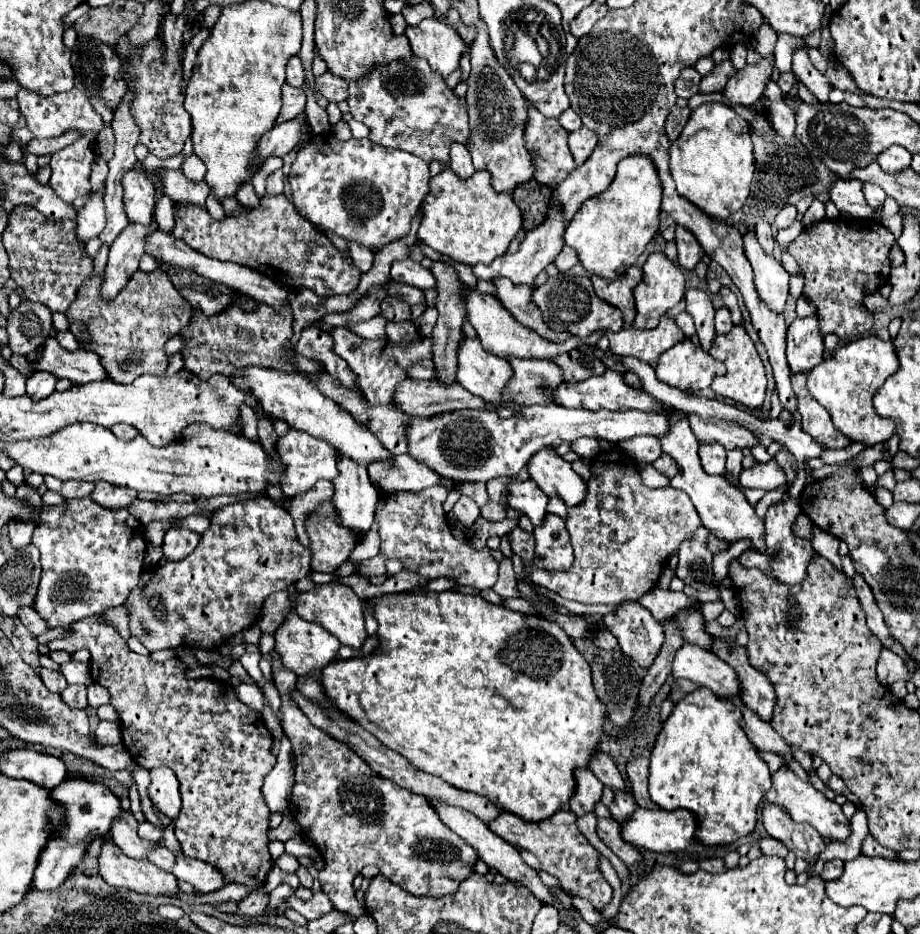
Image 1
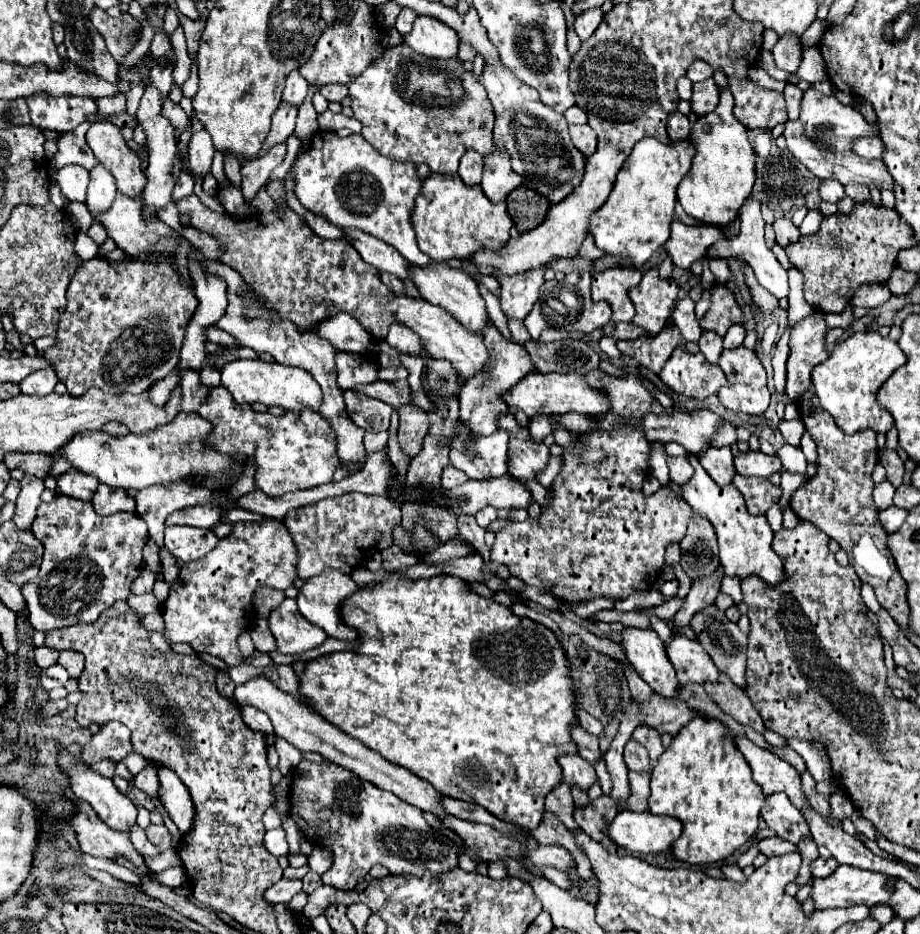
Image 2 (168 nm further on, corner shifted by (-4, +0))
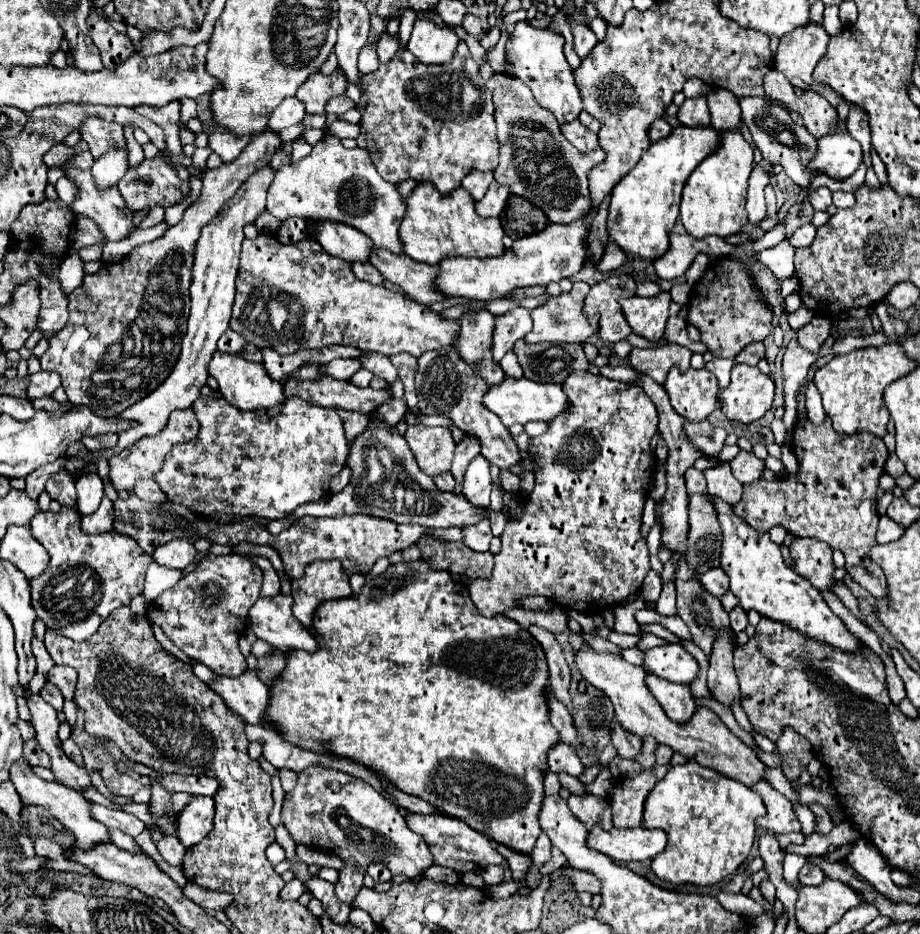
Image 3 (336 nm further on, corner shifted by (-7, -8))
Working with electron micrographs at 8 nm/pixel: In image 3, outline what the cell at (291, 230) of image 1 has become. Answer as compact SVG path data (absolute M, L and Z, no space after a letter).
M273 235L245 239L239 259L241 265L235 283L237 295L229 325L257 349L273 349L281 355L287 355L295 353L301 347L321 349L329 345L351 345L363 351L377 351L383 355L409 353L413 357L419 357L425 351L453 347L453 339L459 331L457 321L441 319L437 313L405 297L403 293L395 293L385 289L383 285L371 285L355 279L349 267L351 263L327 255L325 251L321 251L319 243L309 237L295 245L281 245Z

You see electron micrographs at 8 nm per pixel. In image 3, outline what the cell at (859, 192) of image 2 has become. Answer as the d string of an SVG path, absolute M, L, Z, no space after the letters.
M835 191L835 193L833 193L833 205L835 205L837 209L853 207L853 205L855 205L855 197L853 197L853 193L847 193L847 191Z

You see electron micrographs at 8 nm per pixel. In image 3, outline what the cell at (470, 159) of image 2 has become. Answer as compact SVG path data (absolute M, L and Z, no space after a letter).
M471 171L471 173L463 179L461 187L463 187L465 191L469 191L469 195L471 195L475 201L479 201L479 199L485 195L487 187L491 185L491 181L493 181L493 173L491 173L491 171L487 171L487 173L483 173L483 171Z

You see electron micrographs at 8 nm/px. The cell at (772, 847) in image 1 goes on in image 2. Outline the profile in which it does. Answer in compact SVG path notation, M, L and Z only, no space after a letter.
M768 837L768 839L762 839L760 843L758 843L758 849L760 849L760 853L764 853L766 857L772 857L772 855L784 855L784 853L794 853L794 851L798 851L798 847L796 845L792 845L790 841L784 841L784 839L780 839L780 837Z

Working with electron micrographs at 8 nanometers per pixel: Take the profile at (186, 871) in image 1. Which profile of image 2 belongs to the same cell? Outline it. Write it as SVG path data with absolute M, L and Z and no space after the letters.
M166 849L160 857L156 859L146 859L150 871L164 871L170 867L182 867L182 859L178 857L176 849Z

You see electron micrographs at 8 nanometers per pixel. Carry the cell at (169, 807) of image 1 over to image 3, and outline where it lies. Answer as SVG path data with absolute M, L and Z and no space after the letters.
M195 797L181 813L179 813L177 837L185 847L191 847L203 837L207 837L213 829L213 797Z

